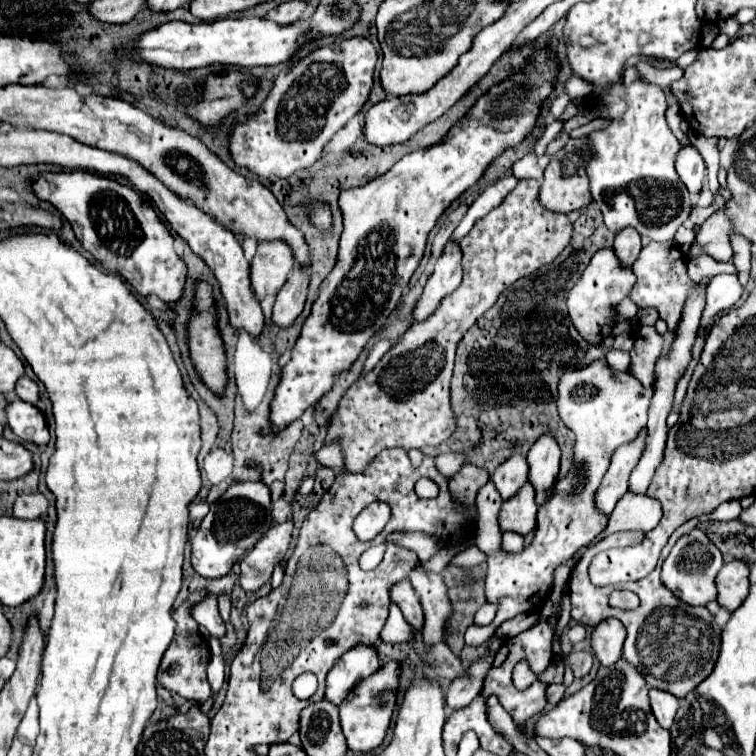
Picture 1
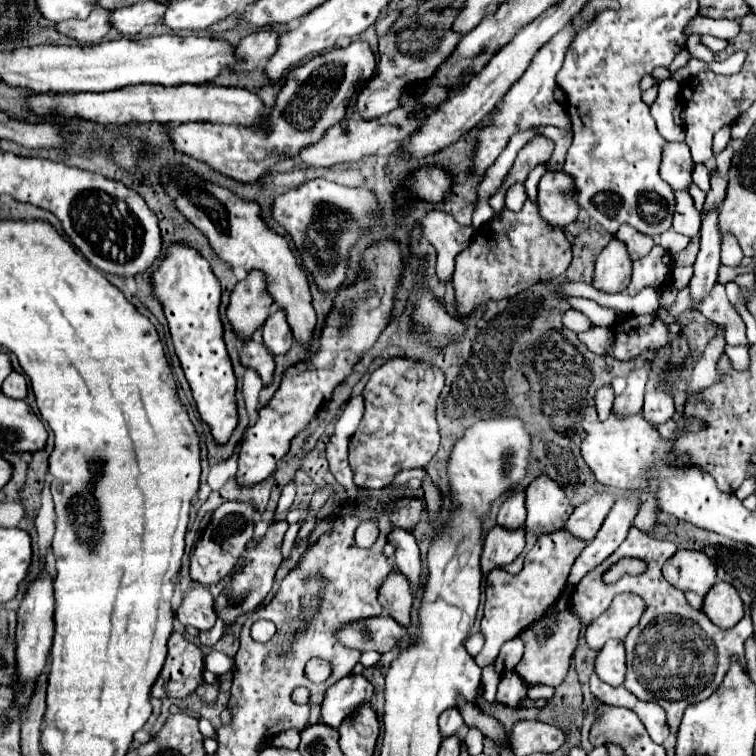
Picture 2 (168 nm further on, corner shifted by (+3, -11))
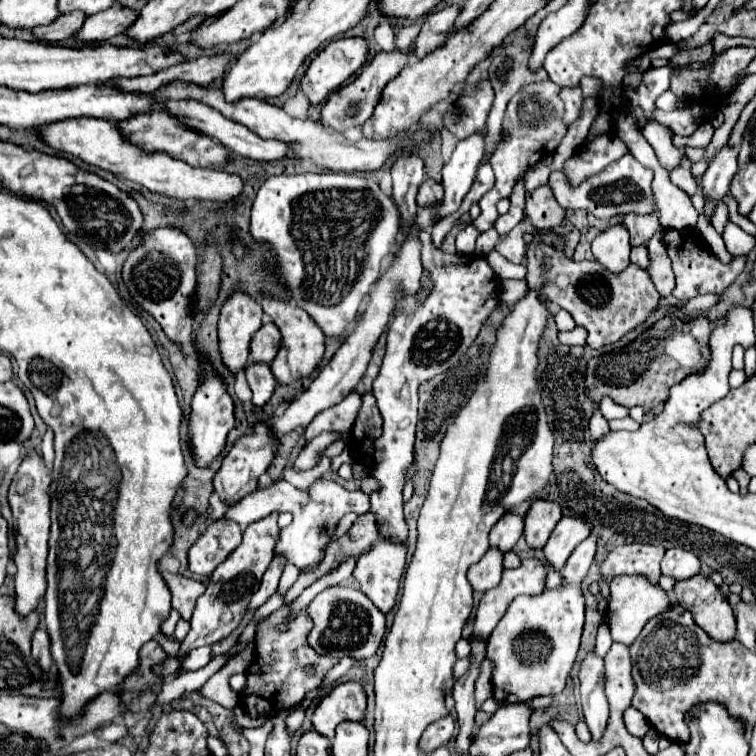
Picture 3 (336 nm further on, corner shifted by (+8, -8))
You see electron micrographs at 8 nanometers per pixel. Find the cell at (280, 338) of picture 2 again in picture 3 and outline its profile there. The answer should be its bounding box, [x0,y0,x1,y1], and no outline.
[250,321,282,363]

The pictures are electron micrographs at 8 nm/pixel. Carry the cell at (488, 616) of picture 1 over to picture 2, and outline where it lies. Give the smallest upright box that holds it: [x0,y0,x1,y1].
[465,632,483,656]

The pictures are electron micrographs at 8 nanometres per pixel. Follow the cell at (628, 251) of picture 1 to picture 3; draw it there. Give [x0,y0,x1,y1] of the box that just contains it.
[624,215,660,247]

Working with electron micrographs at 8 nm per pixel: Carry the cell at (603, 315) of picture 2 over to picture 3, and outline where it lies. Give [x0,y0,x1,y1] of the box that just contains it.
[498,279,528,303]

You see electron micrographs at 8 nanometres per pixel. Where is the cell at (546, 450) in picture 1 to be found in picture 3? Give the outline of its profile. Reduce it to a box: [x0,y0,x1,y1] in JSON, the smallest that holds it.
[524,499,562,547]

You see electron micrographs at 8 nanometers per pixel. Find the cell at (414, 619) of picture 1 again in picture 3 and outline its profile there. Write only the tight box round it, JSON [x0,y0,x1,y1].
[352,539,406,613]

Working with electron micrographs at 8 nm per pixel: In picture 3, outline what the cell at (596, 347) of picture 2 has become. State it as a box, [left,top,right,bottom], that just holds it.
[558,327,586,345]

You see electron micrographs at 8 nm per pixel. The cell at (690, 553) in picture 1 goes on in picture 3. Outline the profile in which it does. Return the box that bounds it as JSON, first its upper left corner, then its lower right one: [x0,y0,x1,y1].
[662,547,700,581]

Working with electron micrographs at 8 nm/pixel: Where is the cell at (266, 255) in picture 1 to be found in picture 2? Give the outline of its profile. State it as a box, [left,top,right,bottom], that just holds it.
[227,272,271,340]

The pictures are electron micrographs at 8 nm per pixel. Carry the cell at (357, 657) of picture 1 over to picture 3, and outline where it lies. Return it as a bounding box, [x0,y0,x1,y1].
[312,681,366,739]

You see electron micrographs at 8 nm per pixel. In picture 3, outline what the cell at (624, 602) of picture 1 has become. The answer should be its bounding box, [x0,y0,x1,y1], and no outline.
[608,577,670,645]

